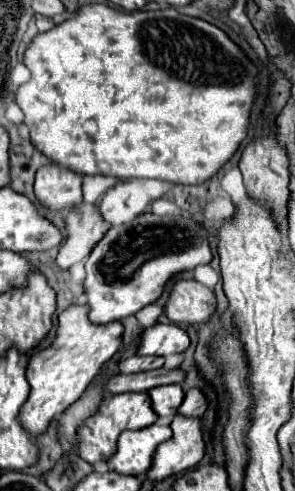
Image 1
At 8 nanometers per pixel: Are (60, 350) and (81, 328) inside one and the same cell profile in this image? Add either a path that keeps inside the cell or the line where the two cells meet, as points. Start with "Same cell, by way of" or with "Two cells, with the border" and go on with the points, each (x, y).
Same cell, by way of (77, 351)

